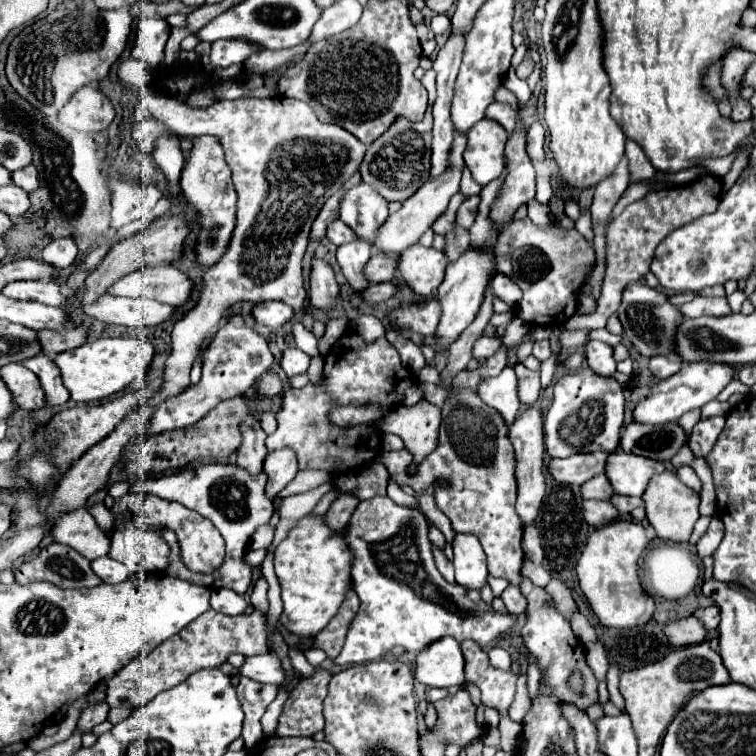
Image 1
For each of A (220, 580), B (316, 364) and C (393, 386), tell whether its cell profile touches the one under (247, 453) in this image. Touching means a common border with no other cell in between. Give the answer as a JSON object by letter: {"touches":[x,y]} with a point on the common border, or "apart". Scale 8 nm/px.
{"A":{"touches":[247,473]},"B":"apart","C":{"touches":[265,444]}}

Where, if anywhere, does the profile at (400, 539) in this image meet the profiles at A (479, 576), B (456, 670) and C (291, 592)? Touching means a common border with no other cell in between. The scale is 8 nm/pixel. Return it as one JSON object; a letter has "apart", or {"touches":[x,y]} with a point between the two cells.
{"A":{"touches":[467,588]},"B":{"touches":[437,640]},"C":{"touches":[350,559]}}

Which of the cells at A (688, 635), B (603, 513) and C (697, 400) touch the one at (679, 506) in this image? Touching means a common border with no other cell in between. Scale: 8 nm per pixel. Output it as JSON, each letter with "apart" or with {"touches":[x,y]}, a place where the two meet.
{"A":"apart","B":"apart","C":"apart"}

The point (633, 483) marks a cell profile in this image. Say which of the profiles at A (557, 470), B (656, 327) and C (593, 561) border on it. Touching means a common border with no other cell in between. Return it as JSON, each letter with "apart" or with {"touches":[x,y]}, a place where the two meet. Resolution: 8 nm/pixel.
{"A":{"touches":[604,463]},"B":"apart","C":"apart"}

